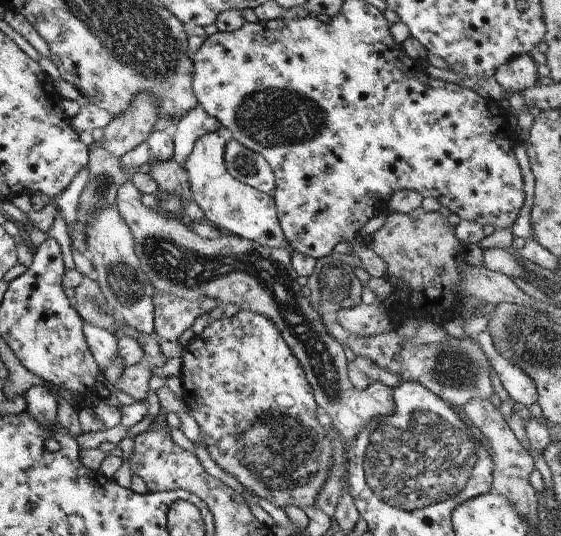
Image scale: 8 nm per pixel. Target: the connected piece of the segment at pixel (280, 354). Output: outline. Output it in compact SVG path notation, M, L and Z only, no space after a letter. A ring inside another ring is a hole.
M239 310L231 317L223 316L219 320L209 322L199 335L193 335L192 339L182 347L180 358L179 378L180 386L182 387L182 402L185 404L187 412L197 423L198 431L201 435L201 445L205 447L210 459L225 474L233 476L245 490L250 490L255 494L255 497L265 499L280 509L283 509L284 506L297 506L297 508L303 510L313 505L317 493L329 474L333 451L331 451L331 444L326 436L325 427L320 426L317 422L316 416L320 410L314 401L312 388L309 386L298 360L291 354L289 347L281 338L275 325L264 316Z

